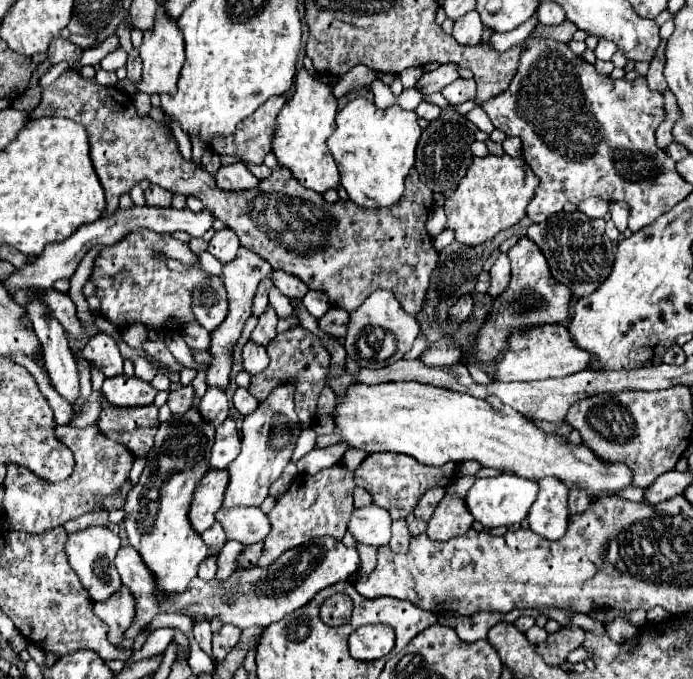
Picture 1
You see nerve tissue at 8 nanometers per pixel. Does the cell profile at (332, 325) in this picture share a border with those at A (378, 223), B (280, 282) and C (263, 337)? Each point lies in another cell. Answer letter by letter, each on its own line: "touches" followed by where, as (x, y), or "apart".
A: touches (341, 307)
B: apart
C: apart

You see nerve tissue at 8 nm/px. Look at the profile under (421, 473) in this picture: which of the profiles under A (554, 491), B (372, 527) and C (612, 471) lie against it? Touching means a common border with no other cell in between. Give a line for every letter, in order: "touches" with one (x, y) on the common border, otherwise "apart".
A: apart
B: touches (383, 509)
C: touches (414, 458)

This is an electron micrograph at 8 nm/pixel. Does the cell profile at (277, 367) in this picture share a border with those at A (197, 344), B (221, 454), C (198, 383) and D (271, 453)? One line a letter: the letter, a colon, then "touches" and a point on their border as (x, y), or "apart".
A: apart
B: apart
C: apart
D: touches (294, 399)

